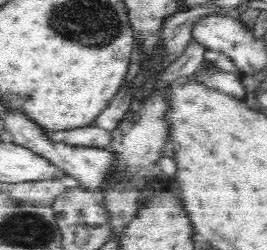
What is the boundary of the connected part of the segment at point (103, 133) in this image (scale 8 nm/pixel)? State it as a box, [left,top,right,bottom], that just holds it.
[48,123,113,149]

